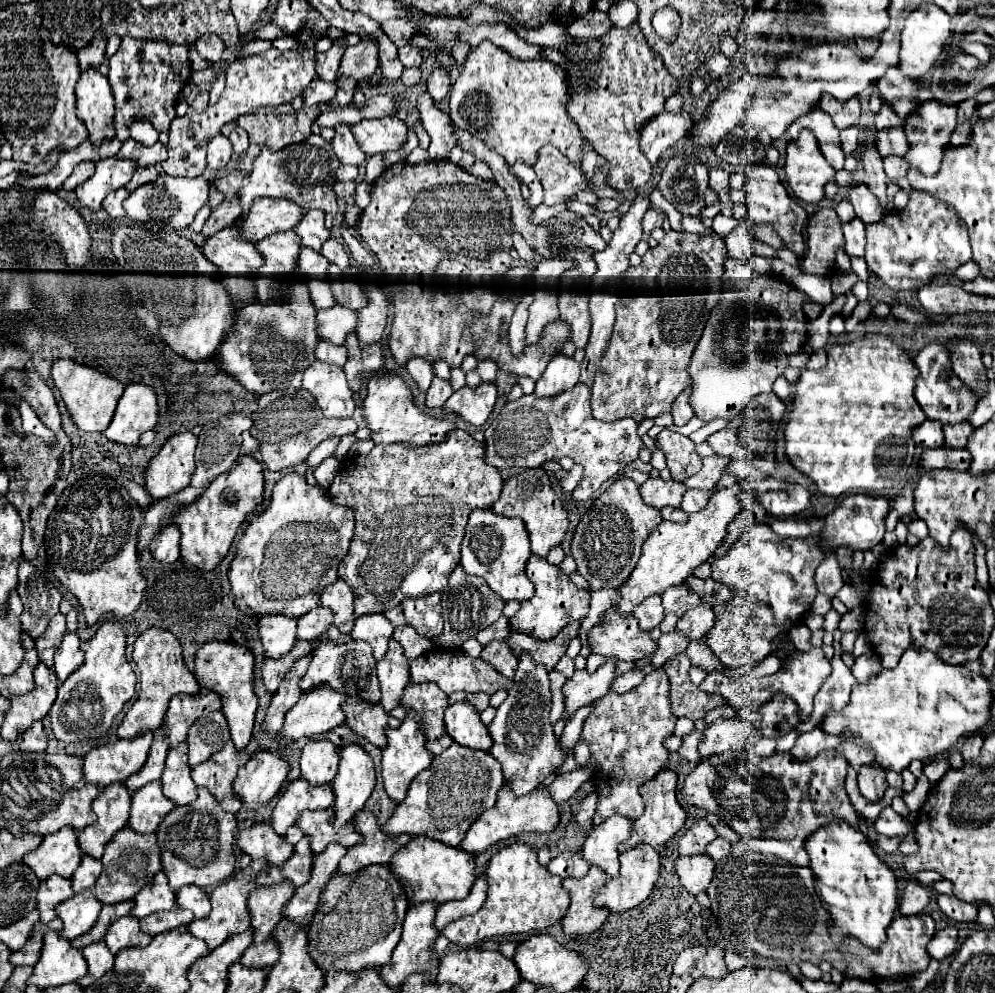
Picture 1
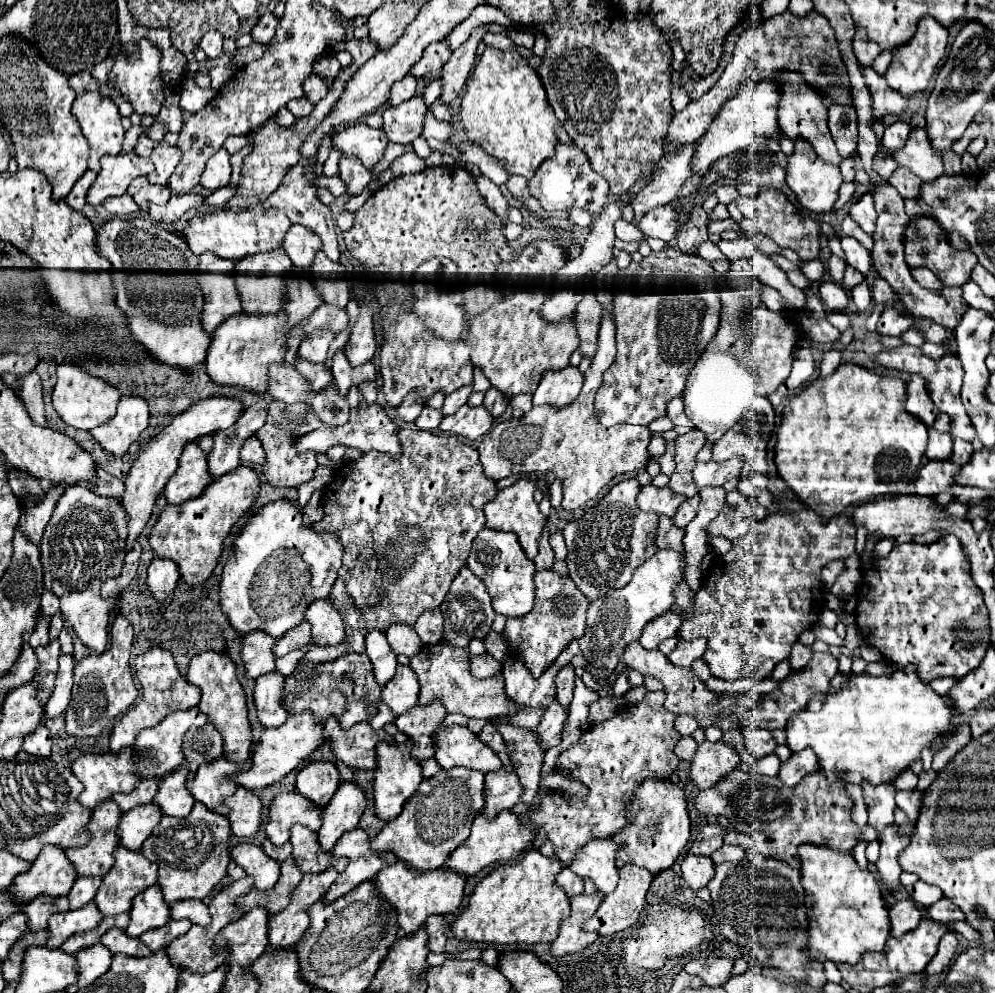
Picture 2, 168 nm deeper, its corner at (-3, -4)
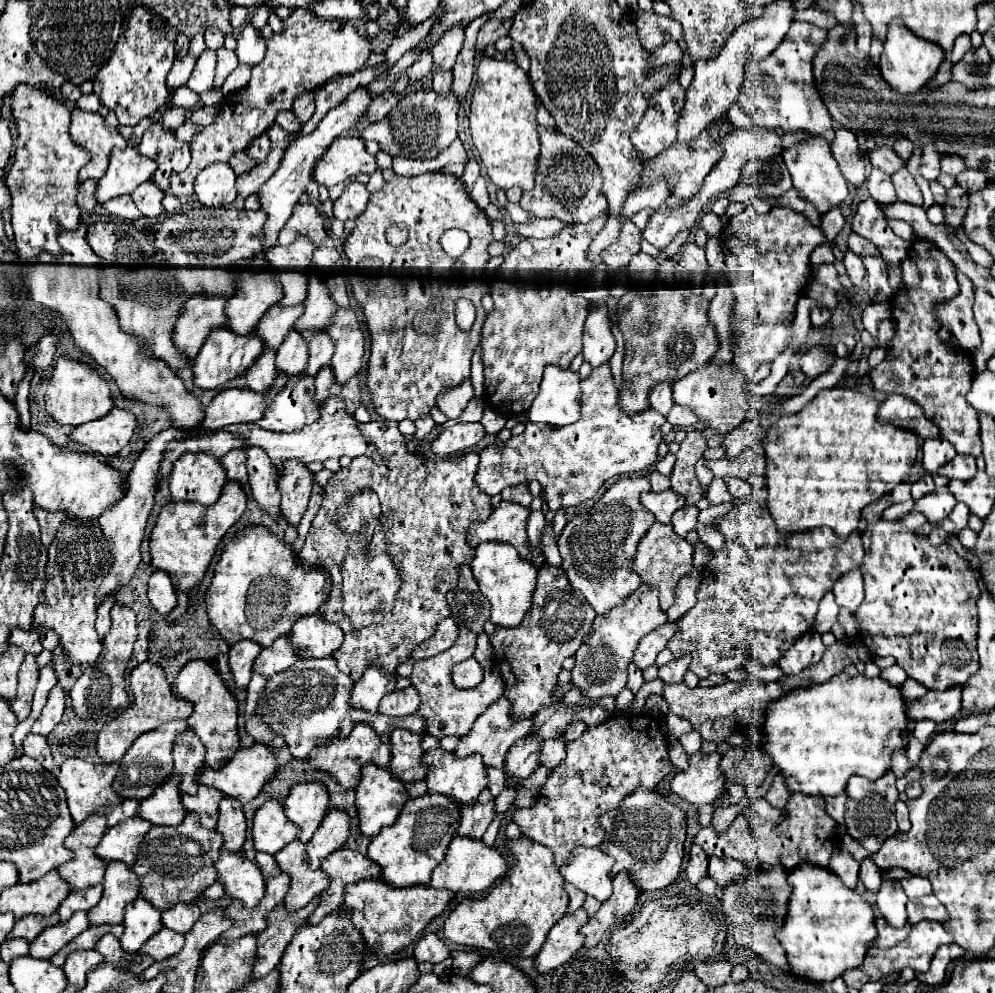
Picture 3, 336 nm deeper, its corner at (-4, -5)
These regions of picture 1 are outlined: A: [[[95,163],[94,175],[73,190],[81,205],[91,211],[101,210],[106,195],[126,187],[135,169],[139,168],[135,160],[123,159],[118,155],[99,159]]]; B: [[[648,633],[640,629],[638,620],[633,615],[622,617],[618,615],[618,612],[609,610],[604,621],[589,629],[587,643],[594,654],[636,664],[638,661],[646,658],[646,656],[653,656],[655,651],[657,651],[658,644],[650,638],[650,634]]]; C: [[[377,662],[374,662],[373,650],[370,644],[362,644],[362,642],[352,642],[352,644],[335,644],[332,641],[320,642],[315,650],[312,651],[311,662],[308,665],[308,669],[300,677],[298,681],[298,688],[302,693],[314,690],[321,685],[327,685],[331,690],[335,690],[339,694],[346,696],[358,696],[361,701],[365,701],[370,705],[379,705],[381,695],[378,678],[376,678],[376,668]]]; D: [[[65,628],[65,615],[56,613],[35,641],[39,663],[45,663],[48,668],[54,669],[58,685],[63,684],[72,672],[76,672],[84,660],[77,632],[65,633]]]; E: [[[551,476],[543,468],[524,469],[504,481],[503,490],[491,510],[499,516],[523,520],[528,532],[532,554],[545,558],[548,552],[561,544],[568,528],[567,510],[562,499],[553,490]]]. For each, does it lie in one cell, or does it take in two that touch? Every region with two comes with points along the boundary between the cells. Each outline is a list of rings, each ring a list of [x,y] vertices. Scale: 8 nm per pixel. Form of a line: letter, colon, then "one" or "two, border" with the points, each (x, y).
A: one
B: one
C: one
D: two, border (65, 633), (53, 653), (53, 667)
E: one

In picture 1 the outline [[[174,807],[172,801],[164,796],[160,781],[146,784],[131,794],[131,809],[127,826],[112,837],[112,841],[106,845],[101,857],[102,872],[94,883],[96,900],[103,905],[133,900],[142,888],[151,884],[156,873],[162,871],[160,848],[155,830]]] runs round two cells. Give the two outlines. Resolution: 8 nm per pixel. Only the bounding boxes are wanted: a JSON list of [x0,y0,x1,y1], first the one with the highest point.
[[127,781,175,834],[94,825,162,905]]

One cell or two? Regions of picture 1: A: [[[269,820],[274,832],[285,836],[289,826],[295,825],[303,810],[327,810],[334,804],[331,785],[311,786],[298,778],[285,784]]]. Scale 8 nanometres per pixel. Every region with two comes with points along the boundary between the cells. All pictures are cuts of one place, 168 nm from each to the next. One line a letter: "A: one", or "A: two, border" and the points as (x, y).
A: one

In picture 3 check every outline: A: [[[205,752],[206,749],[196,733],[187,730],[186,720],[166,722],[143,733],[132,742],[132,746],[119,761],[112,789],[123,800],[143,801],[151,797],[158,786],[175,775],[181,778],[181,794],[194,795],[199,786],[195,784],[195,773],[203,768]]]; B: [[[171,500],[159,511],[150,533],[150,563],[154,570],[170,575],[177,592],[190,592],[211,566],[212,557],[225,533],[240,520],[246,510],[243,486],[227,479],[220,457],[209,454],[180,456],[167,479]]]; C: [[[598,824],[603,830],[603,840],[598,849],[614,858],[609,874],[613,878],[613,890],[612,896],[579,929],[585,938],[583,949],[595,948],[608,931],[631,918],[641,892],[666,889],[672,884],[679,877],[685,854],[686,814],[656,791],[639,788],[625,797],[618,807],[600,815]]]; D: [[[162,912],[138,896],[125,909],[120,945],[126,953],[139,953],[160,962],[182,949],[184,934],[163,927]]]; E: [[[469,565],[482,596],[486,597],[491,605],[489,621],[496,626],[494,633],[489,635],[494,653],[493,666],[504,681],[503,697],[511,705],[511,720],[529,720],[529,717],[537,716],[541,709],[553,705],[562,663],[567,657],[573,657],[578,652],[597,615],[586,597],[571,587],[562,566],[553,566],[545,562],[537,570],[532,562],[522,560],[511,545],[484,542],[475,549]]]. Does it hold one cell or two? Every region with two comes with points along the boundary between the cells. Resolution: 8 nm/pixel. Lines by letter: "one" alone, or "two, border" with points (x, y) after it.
A: two, border (187, 730), (182, 730), (173, 741), (171, 754), (174, 774)
B: two, border (228, 480), (221, 488), (217, 500), (208, 506), (188, 500), (171, 500)
C: two, border (613, 878), (620, 871), (624, 870), (641, 891)
D: two, border (163, 927), (139, 949), (140, 951)
E: two, border (538, 570), (535, 576), (529, 609), (520, 622), (516, 626), (496, 626)

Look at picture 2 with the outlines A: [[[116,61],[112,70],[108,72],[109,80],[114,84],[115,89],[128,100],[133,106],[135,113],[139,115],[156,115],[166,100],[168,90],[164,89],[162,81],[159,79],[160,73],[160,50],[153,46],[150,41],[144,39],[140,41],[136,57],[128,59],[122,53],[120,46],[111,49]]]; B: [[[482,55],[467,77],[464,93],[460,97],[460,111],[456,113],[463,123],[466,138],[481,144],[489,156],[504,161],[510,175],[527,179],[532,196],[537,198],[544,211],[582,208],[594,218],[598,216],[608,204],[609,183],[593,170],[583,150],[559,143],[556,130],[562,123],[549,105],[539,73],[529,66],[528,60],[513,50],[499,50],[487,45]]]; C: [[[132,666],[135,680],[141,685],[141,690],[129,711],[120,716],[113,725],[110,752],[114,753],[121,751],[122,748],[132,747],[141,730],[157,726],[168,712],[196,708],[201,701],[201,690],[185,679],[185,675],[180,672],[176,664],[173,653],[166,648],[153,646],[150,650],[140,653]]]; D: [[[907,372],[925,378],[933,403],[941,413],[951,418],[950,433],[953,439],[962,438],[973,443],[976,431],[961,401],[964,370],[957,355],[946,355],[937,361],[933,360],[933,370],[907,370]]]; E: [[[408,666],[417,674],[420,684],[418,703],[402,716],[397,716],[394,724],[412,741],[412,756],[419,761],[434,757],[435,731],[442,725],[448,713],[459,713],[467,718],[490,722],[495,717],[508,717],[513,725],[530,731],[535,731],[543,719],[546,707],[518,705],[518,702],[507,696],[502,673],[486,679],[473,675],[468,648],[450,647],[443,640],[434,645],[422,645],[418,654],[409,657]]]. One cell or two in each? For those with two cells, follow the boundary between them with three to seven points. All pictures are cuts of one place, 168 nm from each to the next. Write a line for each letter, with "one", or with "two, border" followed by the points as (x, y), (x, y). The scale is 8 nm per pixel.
A: one
B: two, border (559, 143), (553, 153), (536, 168), (528, 180)
C: one
D: one
E: two, border (417, 703), (423, 704), (433, 698), (438, 698), (447, 713)

